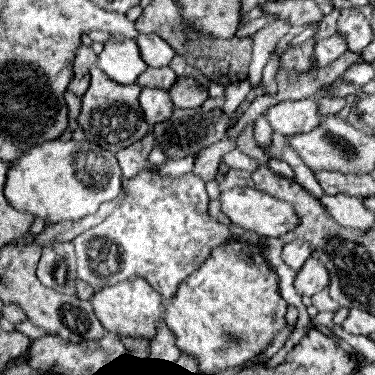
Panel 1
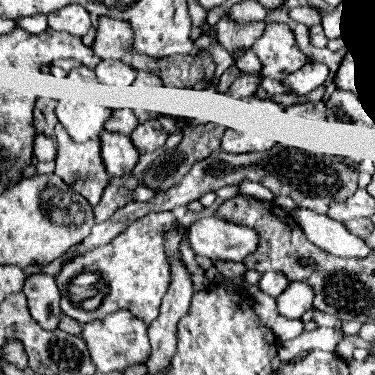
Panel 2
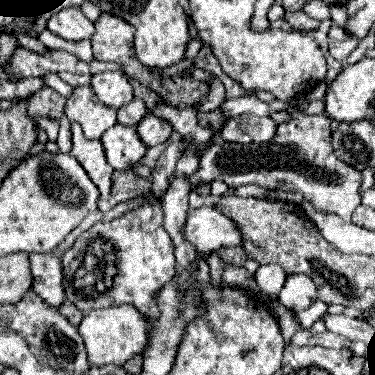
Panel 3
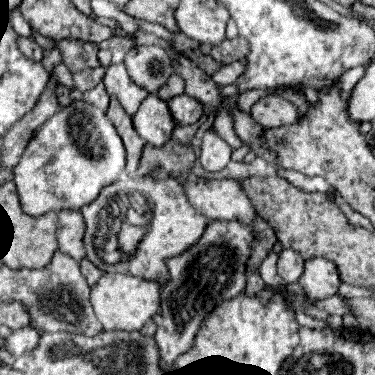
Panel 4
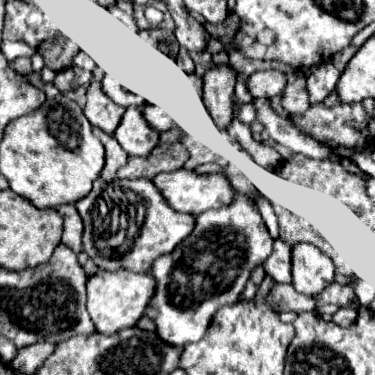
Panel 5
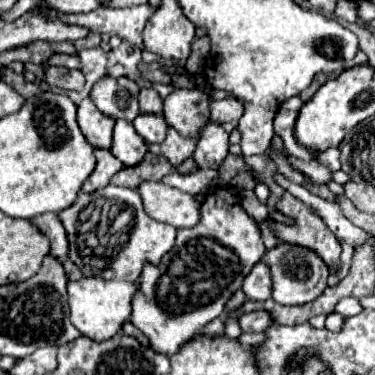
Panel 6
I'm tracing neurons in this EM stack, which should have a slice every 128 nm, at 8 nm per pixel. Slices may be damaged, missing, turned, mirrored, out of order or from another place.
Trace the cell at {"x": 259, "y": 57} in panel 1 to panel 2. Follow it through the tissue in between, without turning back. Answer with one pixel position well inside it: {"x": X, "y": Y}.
{"x": 245, "y": 13}

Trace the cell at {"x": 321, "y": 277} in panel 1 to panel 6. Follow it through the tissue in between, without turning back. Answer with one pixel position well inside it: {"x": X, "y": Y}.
{"x": 298, "y": 275}

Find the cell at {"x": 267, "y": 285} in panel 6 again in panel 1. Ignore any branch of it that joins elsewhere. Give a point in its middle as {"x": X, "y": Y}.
{"x": 296, "y": 253}

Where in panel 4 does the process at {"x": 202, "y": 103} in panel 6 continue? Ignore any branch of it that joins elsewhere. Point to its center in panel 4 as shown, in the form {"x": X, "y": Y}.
{"x": 215, "y": 154}

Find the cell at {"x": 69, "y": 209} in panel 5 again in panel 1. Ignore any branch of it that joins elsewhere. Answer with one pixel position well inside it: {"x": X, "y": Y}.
{"x": 57, "y": 270}

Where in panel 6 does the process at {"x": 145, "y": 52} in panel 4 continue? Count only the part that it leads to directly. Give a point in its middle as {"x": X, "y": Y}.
{"x": 118, "y": 98}

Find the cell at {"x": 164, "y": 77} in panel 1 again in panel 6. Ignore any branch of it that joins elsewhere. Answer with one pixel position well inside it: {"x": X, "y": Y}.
{"x": 151, "y": 103}

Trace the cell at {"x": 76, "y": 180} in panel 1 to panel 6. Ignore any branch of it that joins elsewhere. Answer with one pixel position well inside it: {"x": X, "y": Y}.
{"x": 36, "y": 162}

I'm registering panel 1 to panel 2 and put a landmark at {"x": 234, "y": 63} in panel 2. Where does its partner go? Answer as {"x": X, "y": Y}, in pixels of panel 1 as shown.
{"x": 269, "y": 58}

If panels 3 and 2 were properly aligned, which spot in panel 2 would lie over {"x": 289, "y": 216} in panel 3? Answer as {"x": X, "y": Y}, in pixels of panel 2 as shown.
{"x": 281, "y": 223}

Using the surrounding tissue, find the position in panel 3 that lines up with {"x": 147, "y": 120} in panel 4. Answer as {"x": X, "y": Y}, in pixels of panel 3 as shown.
{"x": 111, "y": 149}

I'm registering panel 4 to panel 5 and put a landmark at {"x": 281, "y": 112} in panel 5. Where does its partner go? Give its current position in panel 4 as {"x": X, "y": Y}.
{"x": 275, "y": 135}

